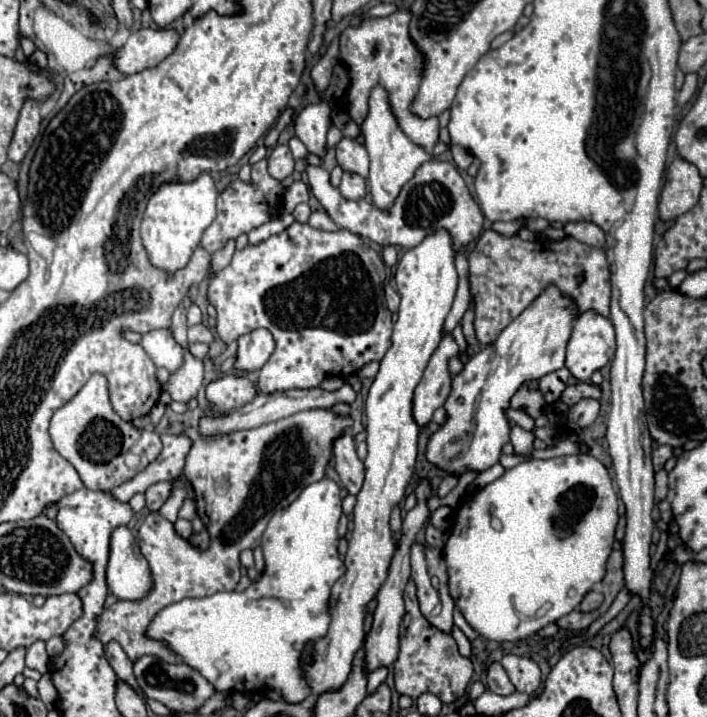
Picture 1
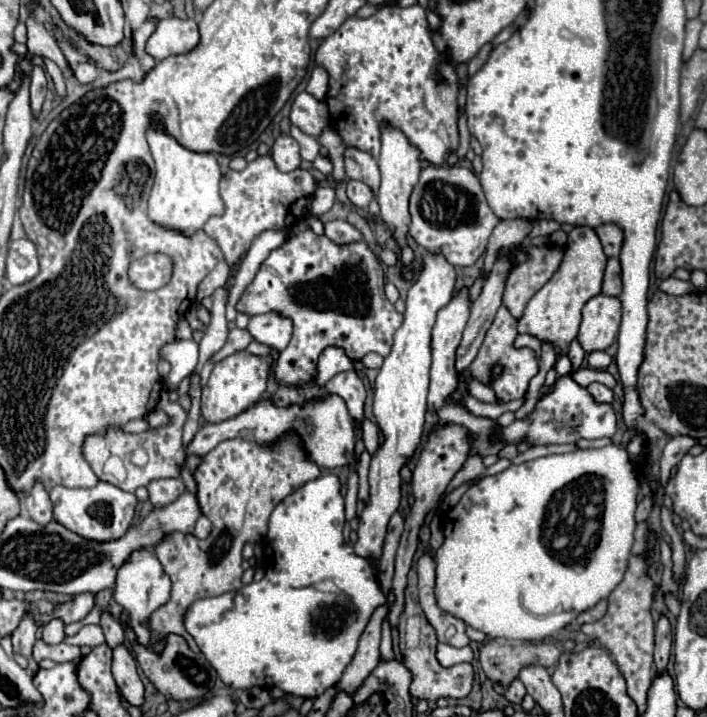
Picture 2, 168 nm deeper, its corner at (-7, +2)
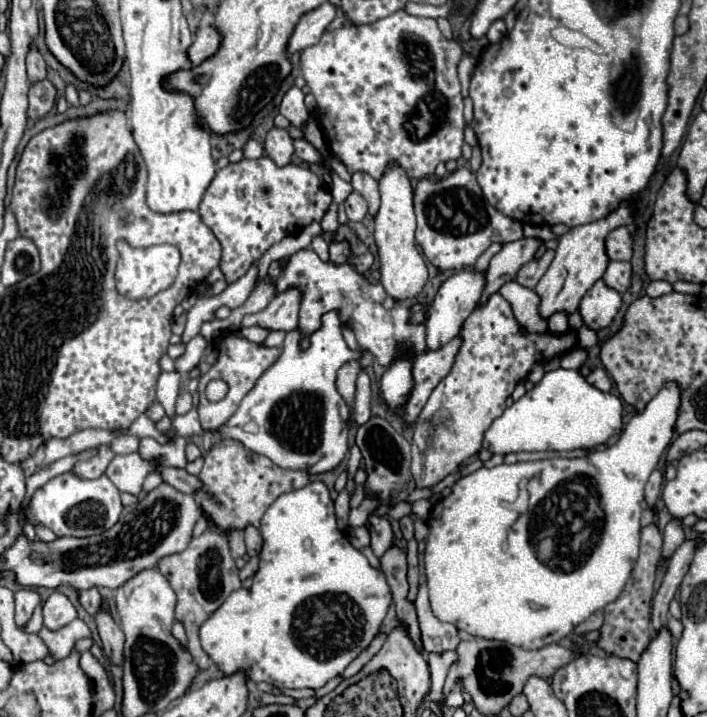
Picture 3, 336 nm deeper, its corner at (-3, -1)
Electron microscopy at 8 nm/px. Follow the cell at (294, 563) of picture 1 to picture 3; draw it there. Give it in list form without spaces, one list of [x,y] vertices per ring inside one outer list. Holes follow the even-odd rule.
[[[310,482],[300,490],[282,494],[264,514],[260,526],[264,546],[250,588],[232,592],[226,602],[200,628],[202,648],[224,674],[246,670],[248,682],[268,682],[284,688],[322,688],[372,642],[392,604],[392,594],[382,570],[370,566],[338,530],[334,502],[322,482]]]

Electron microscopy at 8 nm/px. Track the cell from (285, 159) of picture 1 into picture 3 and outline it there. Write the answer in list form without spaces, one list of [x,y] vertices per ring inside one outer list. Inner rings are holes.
[[[274,126],[274,128],[266,134],[264,150],[266,150],[266,154],[268,154],[278,166],[290,164],[290,158],[292,158],[292,154],[294,154],[294,142],[292,142],[288,130]]]

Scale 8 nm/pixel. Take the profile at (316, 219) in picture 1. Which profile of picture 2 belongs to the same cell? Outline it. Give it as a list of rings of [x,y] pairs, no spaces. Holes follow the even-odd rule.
[[[340,219],[324,223],[324,233],[326,233],[334,243],[338,243],[338,245],[344,245],[344,243],[352,243],[352,241],[362,239],[362,235],[360,235],[358,229],[354,229],[350,223],[340,221]]]

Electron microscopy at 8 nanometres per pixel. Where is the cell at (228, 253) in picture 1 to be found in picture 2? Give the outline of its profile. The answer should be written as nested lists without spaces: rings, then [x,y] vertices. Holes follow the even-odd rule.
[[[220,261],[220,263],[206,275],[206,279],[200,283],[200,287],[198,287],[198,299],[210,297],[214,289],[224,287],[228,275],[230,275],[230,265],[228,265],[226,261]]]

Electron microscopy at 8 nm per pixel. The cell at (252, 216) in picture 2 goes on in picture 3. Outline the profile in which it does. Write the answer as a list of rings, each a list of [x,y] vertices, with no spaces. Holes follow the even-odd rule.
[[[262,156],[256,160],[244,158],[220,168],[204,192],[198,214],[222,244],[224,254],[220,268],[232,284],[244,276],[272,244],[312,222],[320,222],[330,204],[330,190],[322,186],[312,170],[296,164],[276,166],[268,156]]]

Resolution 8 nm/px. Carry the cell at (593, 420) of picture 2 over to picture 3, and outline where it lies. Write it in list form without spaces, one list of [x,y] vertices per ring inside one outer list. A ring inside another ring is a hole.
[[[556,368],[544,374],[520,400],[512,402],[498,418],[490,424],[484,436],[484,448],[492,454],[510,452],[570,452],[578,448],[594,448],[604,444],[610,436],[622,430],[622,400],[616,394],[600,392],[588,384],[580,370]]]

